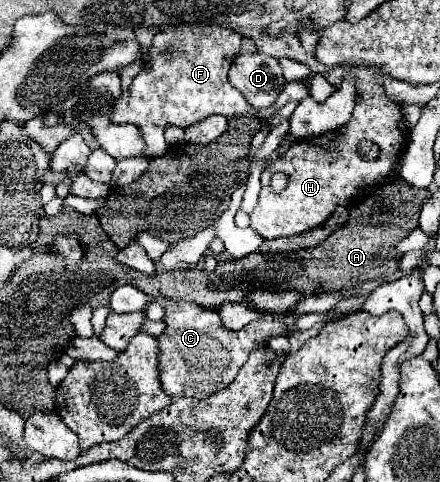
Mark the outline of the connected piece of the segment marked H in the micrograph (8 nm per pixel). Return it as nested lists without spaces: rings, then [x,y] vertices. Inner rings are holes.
[[[351,65],[347,67],[333,67],[327,71],[325,79],[339,89],[345,77],[355,79],[355,91],[359,101],[355,103],[351,119],[335,131],[327,131],[319,137],[301,139],[289,147],[265,173],[261,175],[261,193],[259,203],[251,211],[251,229],[255,229],[263,239],[277,239],[277,237],[291,237],[297,233],[305,233],[331,217],[335,207],[353,205],[361,199],[373,195],[379,187],[383,187],[391,173],[397,169],[409,141],[409,125],[401,115],[401,105],[387,97],[383,85],[377,81],[375,69],[367,65]],[[359,141],[371,141],[379,147],[379,155],[375,159],[363,159],[357,153]],[[285,173],[287,187],[281,193],[271,189],[271,175]]]

